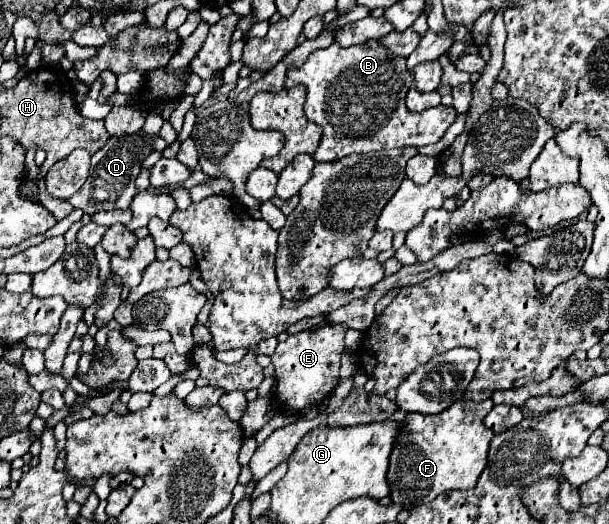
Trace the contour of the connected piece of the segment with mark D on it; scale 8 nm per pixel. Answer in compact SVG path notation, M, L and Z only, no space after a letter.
M151 113L141 131L137 131L133 135L109 137L107 145L103 145L103 149L95 151L91 155L91 173L89 173L83 189L79 189L79 193L75 193L75 197L69 197L69 203L77 209L83 209L89 215L97 213L97 211L109 211L109 209L127 209L137 193L135 179L141 171L143 161L153 153L153 141L155 141L155 137L159 137L161 125L163 125L161 115Z

